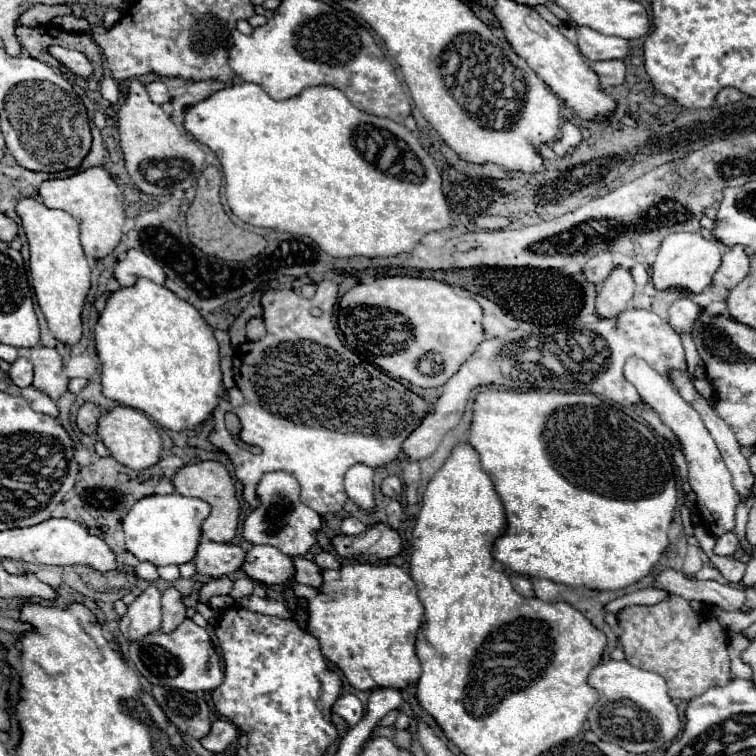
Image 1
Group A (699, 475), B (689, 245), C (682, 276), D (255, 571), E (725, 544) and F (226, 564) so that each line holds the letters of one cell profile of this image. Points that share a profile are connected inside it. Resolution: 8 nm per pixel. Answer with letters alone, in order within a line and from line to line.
A
B C
D
E
F

